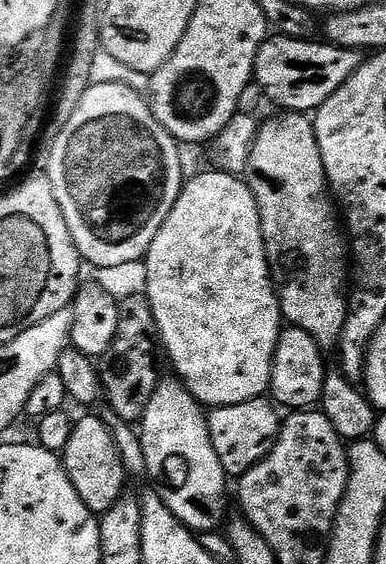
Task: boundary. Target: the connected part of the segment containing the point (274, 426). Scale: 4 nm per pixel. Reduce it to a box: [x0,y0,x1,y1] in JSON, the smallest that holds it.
[208,397,282,479]

